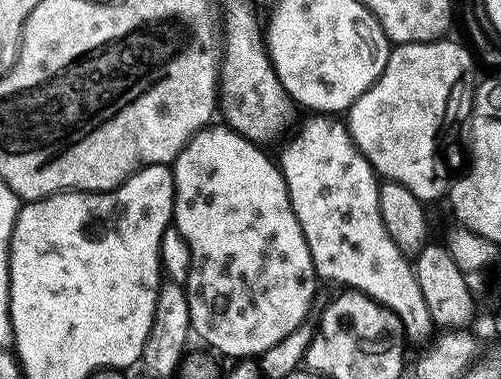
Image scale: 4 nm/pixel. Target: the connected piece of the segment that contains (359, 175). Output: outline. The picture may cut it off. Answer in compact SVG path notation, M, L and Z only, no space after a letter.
M332 116L308 117L312 118L306 119L301 124L300 131L281 148L278 165L284 173L296 219L310 248L317 279L324 281L325 278L328 282L337 282L340 288L347 288L349 291L374 299L400 317L404 333L409 339L424 337L427 339L433 333L434 323L426 308L426 300L422 300L422 288L418 288L413 263L400 251L398 244L390 240L382 224L378 208L380 188L376 171L364 158L364 153L356 147L356 141L352 139L343 121L335 122L332 119L335 117Z

